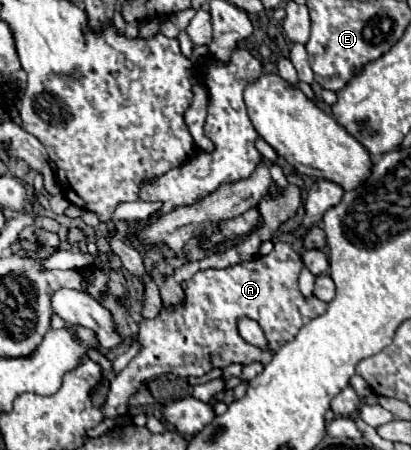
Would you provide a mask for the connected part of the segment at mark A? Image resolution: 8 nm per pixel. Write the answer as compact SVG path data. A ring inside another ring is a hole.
M275 243L269 255L261 255L253 261L241 261L225 269L205 269L183 281L185 303L173 309L161 309L159 317L143 319L139 325L139 345L141 351L135 355L129 365L111 381L107 401L103 405L105 417L119 417L127 413L127 403L137 389L163 373L173 373L179 377L201 377L211 369L227 367L231 363L249 365L259 361L267 365L273 355L293 337L299 329L309 323L313 317L325 313L327 303L317 297L303 297L297 285L299 271L303 269L301 255L291 249L287 243ZM239 319L255 319L265 339L269 341L269 351L259 349L247 343L239 331Z

